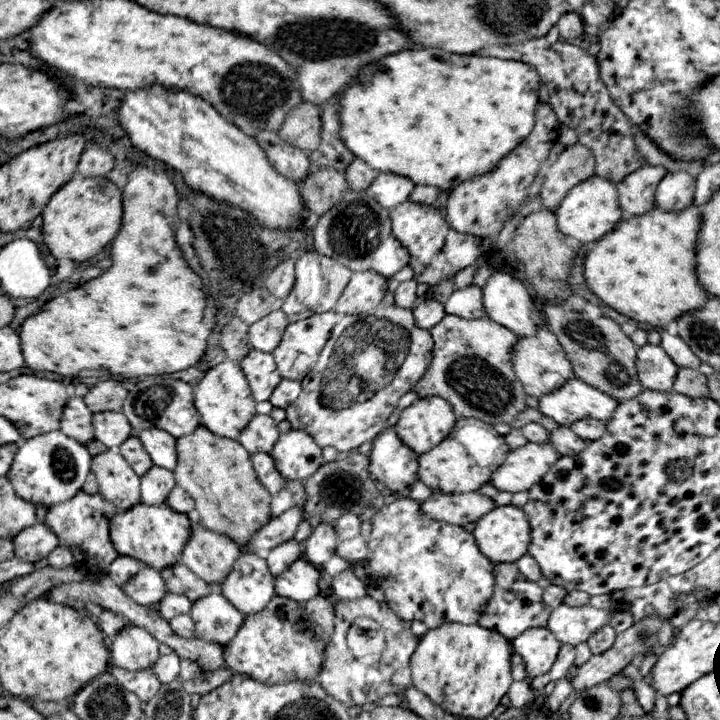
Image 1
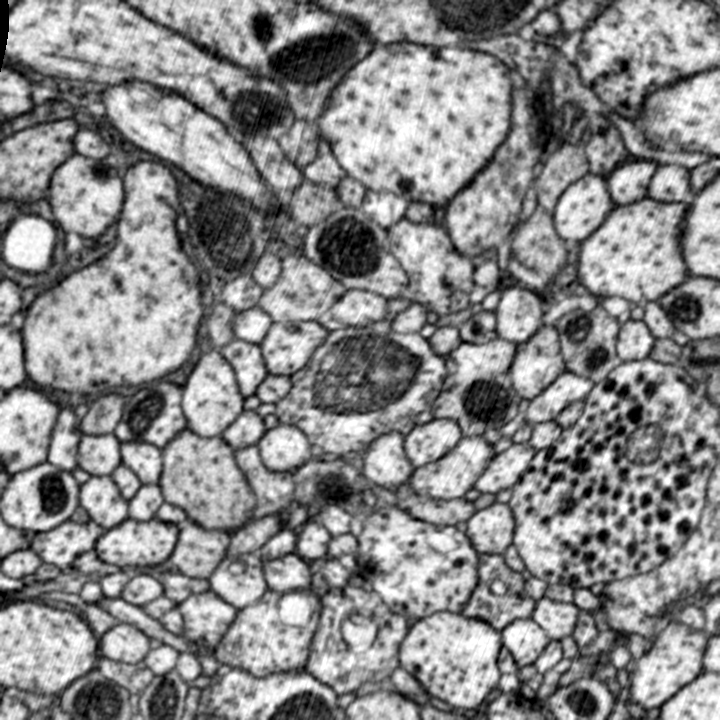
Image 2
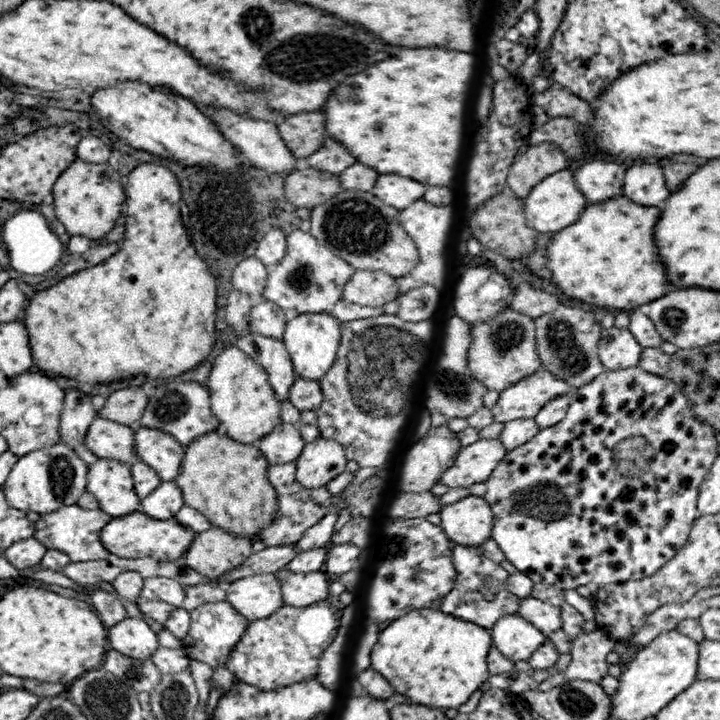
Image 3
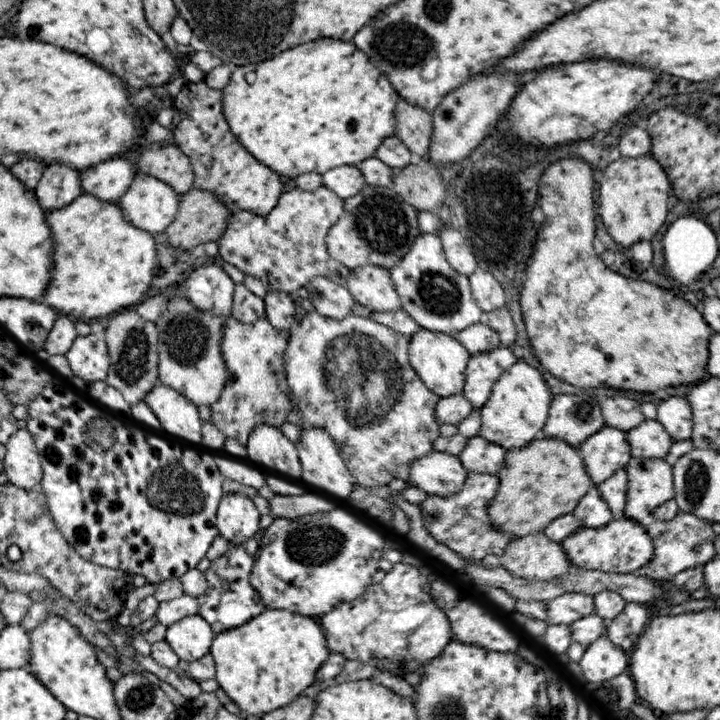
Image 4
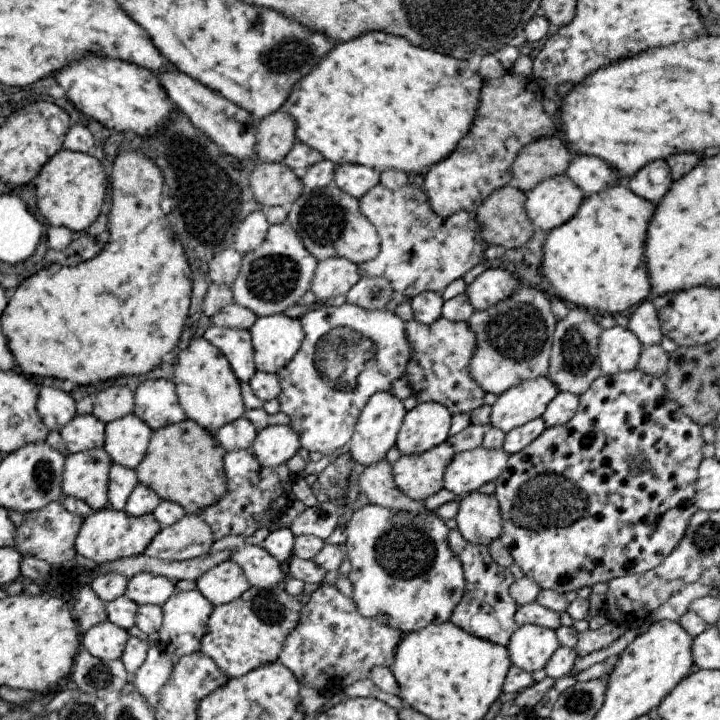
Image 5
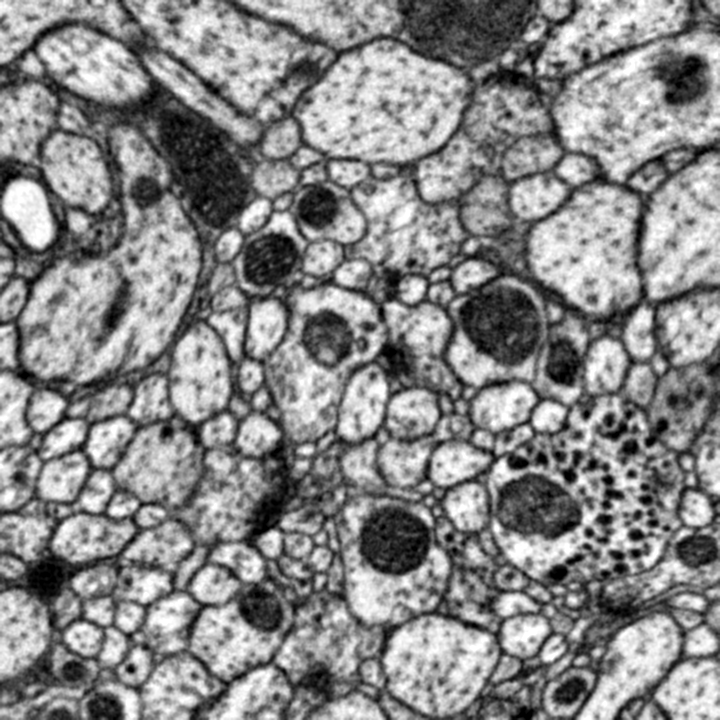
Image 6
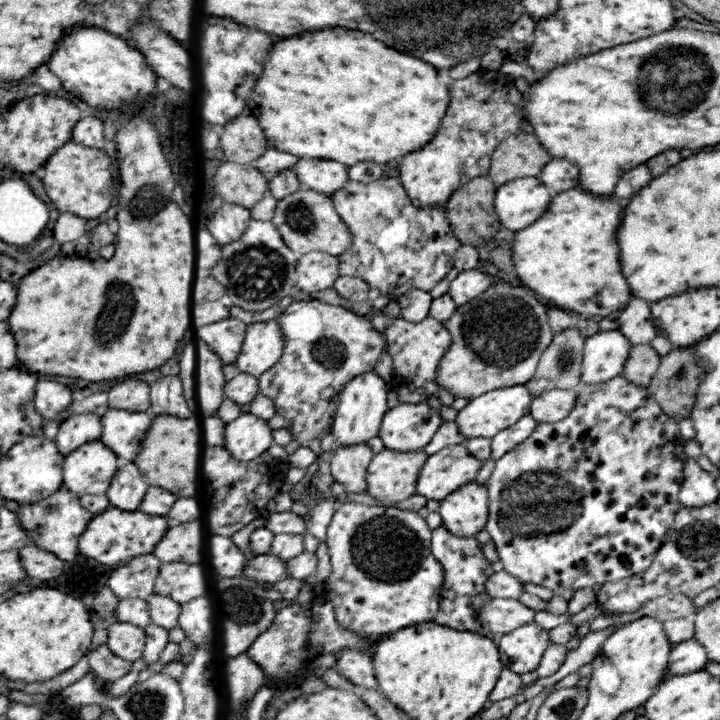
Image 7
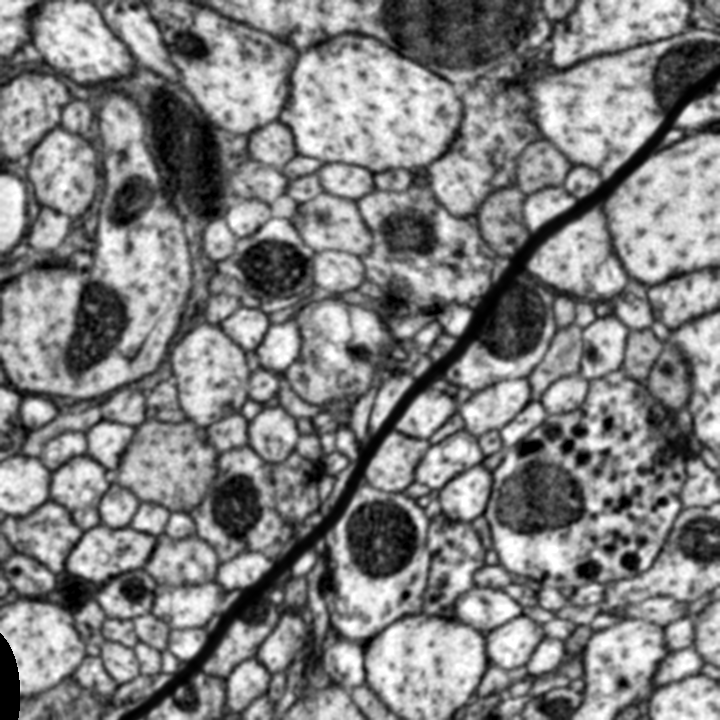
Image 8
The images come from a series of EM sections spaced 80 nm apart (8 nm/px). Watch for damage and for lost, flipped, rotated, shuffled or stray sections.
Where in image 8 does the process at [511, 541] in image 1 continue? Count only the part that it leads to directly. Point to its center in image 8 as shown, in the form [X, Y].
[464, 499]

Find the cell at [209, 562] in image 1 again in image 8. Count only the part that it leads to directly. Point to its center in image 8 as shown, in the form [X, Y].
[174, 562]

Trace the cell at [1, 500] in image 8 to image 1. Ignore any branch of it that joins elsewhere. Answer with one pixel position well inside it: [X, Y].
[52, 467]

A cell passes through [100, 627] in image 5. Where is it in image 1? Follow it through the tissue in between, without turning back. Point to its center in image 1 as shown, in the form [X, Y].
[132, 650]

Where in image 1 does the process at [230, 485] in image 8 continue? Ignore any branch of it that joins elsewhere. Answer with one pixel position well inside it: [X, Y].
[284, 494]

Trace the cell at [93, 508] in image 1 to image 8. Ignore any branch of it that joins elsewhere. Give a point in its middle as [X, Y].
[46, 534]

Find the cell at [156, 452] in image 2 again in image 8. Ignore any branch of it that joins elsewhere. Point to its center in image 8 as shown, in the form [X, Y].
[106, 440]

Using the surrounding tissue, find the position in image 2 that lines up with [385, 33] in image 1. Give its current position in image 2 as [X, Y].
[368, 38]

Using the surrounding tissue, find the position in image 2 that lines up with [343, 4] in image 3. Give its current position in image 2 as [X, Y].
[326, 7]

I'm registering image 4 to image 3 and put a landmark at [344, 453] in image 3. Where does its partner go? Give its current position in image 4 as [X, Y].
[406, 470]

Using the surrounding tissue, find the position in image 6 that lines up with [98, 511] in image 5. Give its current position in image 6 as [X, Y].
[79, 515]

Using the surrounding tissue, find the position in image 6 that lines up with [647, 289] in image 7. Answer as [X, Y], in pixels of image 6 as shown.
[653, 290]

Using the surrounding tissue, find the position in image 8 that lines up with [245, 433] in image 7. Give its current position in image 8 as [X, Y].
[274, 432]

